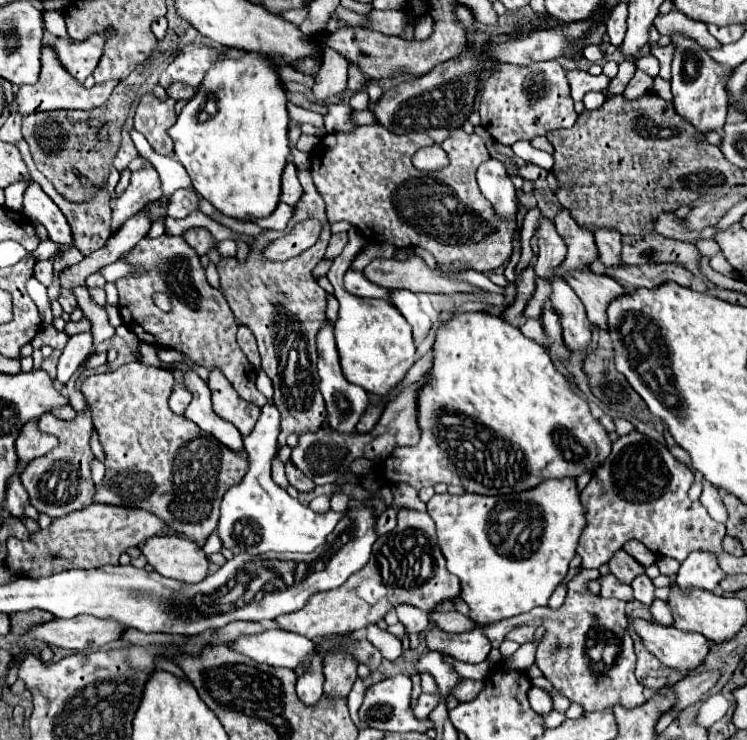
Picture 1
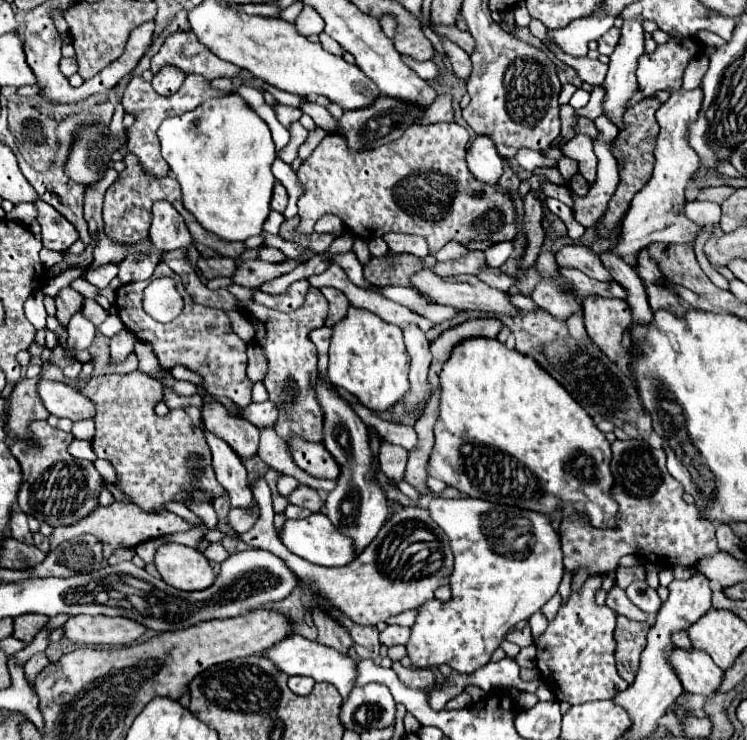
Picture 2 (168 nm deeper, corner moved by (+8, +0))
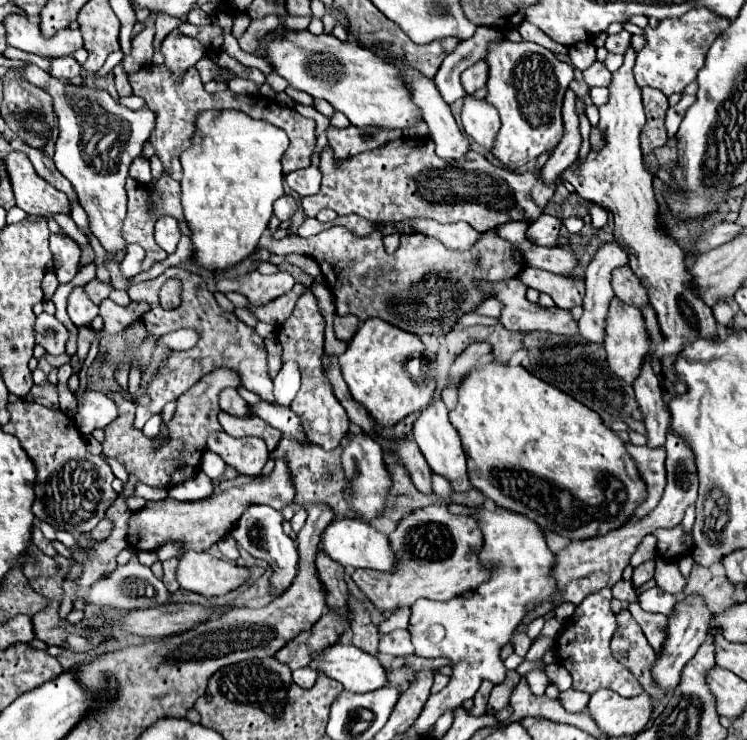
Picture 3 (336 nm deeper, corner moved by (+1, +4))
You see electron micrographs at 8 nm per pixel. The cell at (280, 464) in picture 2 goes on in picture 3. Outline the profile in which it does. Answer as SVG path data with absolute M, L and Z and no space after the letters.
M223 388L219 394L219 406L221 406L221 410L225 410L233 416L239 416L239 418L253 416L249 404L239 396L237 388Z

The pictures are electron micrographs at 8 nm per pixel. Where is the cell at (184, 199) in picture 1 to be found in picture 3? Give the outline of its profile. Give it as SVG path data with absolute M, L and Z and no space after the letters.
M161 216L157 222L155 222L155 240L157 244L167 252L175 252L177 248L177 242L181 238L181 228L179 228L179 222L173 218L173 216Z

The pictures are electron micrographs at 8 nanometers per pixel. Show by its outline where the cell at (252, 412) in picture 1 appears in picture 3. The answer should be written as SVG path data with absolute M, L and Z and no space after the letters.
M223 430L209 436L207 450L221 454L221 458L225 458L229 466L237 468L241 474L247 476L261 476L265 462L269 460L269 450L265 440L257 436L233 438Z

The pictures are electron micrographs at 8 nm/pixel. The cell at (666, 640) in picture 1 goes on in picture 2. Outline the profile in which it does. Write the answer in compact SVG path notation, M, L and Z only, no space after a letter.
M676 648L670 654L670 662L684 686L686 692L700 694L704 698L710 698L718 692L722 680L724 680L724 670L714 664L714 660L702 652L702 650L682 650Z

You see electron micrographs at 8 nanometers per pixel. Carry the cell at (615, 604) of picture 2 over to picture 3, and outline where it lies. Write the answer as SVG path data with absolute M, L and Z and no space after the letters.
M629 602L627 610L631 612L633 620L641 626L643 634L647 636L649 644L655 650L661 650L661 642L665 640L665 626L667 626L667 616L665 614L649 614L645 610L641 610L641 606L637 602Z

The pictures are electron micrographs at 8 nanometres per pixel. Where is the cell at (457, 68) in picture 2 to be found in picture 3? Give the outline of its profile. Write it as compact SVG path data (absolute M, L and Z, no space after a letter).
M479 60L461 74L461 84L467 94L473 94L475 90L485 86L485 78L487 78L487 66L483 60Z

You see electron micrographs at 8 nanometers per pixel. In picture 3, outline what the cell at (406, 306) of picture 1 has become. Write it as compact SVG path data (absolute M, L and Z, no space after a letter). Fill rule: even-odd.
M433 396L433 400L429 402L429 406L419 412L419 416L417 416L415 424L413 424L413 438L419 444L419 450L425 456L427 464L431 466L431 470L437 472L437 474L447 476L449 482L451 482L451 488L457 490L457 492L463 492L463 490L469 490L471 488L471 482L467 478L465 452L463 452L463 446L461 446L461 440L459 440L457 430L453 428L453 424L447 418L447 412L449 410L447 410L445 402L441 398L435 398ZM457 480L461 480L461 484L455 484Z

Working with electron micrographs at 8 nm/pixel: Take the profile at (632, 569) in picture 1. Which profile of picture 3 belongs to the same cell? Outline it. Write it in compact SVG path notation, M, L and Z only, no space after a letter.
M647 560L647 562L643 562L641 566L635 568L631 580L633 580L633 584L639 588L639 586L643 586L645 582L649 582L649 580L653 578L653 574L655 574L655 560Z

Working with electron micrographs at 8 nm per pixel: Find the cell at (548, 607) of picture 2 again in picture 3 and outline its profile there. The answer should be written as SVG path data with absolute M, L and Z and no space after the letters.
M551 616L551 618L547 618L547 622L545 622L545 628L543 628L543 636L551 636L551 638L557 638L559 636L559 632L561 632L561 622L555 618L555 616Z

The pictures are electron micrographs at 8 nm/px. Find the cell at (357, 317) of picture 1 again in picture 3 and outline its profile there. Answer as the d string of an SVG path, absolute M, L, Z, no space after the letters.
M369 318L359 326L347 344L347 350L337 360L353 398L369 410L377 424L393 426L401 418L425 408L431 402L433 384L429 384L429 380L415 382L405 368L405 362L421 352L423 344L419 336L391 326L381 318Z

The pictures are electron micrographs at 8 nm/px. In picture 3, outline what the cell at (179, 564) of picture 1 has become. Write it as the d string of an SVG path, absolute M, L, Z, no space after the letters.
M187 550L177 564L177 582L183 590L211 596L223 596L241 586L249 570L229 560L219 560L207 552Z

